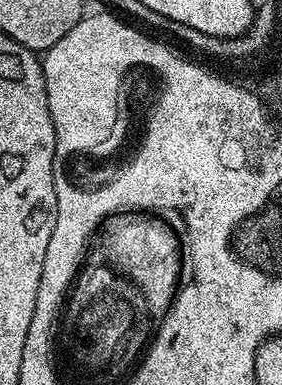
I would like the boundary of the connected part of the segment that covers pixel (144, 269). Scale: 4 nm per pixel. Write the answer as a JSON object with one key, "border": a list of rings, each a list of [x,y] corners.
{"border":[[[124,210],[108,215],[99,232],[106,261],[143,295],[150,317],[155,320],[162,319],[170,309],[181,280],[180,268],[171,262],[182,261],[181,242],[178,233],[165,221],[146,211]]]}

